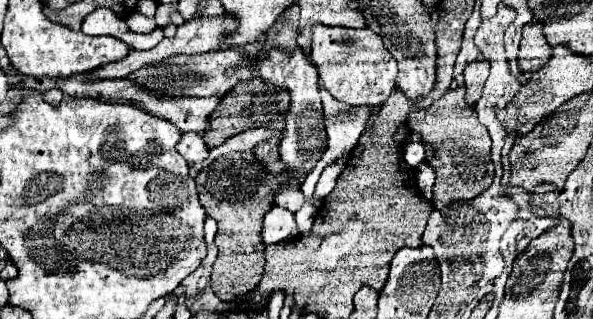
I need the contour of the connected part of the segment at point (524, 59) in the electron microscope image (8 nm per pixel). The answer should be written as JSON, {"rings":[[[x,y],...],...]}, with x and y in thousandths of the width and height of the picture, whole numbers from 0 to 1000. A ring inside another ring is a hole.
{"rings":[[[901,63],[884,82],[880,132],[877,132],[877,169],[874,169],[874,207],[884,226],[904,226],[911,219],[931,176],[931,150],[917,119],[914,69]]]}

